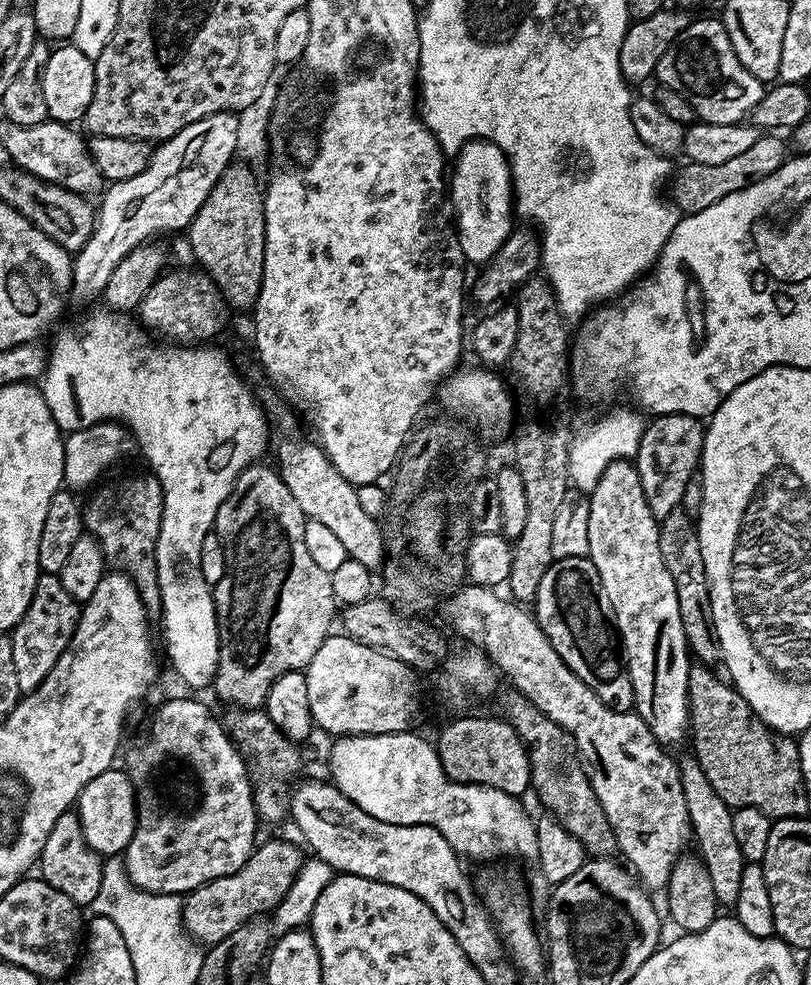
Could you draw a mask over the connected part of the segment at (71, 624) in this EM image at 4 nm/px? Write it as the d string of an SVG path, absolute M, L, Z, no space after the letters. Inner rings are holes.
M42 574L34 586L34 598L26 606L26 614L16 623L10 633L12 653L14 654L14 674L18 674L21 693L32 692L54 670L54 662L68 648L70 638L80 617L81 605L62 586L59 575Z

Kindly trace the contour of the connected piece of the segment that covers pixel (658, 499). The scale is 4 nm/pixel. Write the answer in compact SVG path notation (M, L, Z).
M666 414L649 419L634 457L638 478L642 478L642 494L646 494L646 506L659 522L682 504L686 482L690 474L698 471L700 455L704 449L705 425L701 417L690 414Z

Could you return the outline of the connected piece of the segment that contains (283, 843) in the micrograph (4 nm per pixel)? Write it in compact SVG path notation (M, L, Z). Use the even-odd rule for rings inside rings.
M268 840L262 844L234 874L214 878L209 884L187 893L183 901L184 926L193 940L204 946L220 943L248 920L271 913L283 900L296 881L302 855L288 840Z

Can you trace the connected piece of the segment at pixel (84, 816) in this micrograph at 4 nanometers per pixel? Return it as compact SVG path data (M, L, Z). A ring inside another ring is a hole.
M113 766L98 774L80 792L80 799L74 808L83 825L84 836L92 849L102 858L116 858L128 847L130 838L134 838L136 829L136 790L127 771Z

